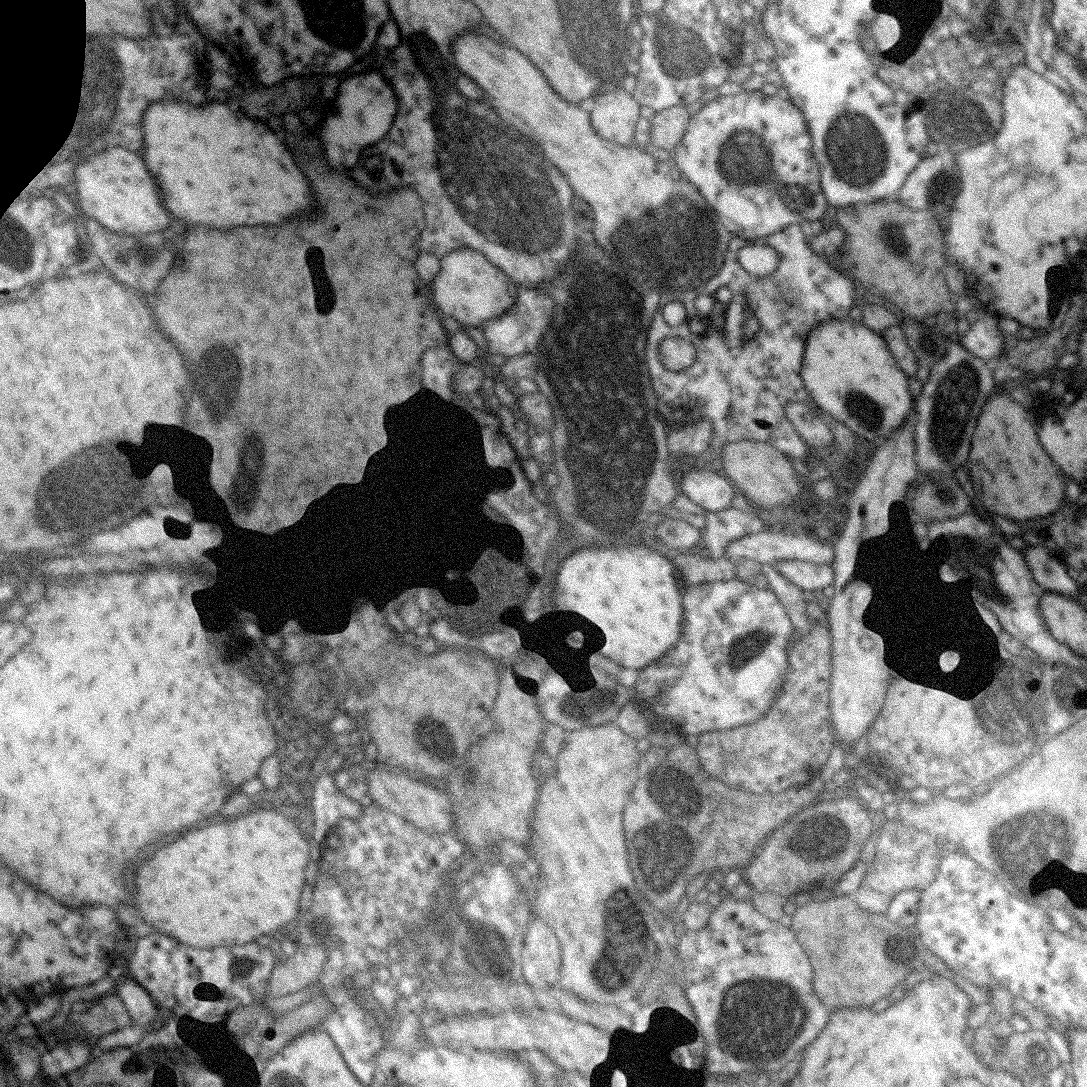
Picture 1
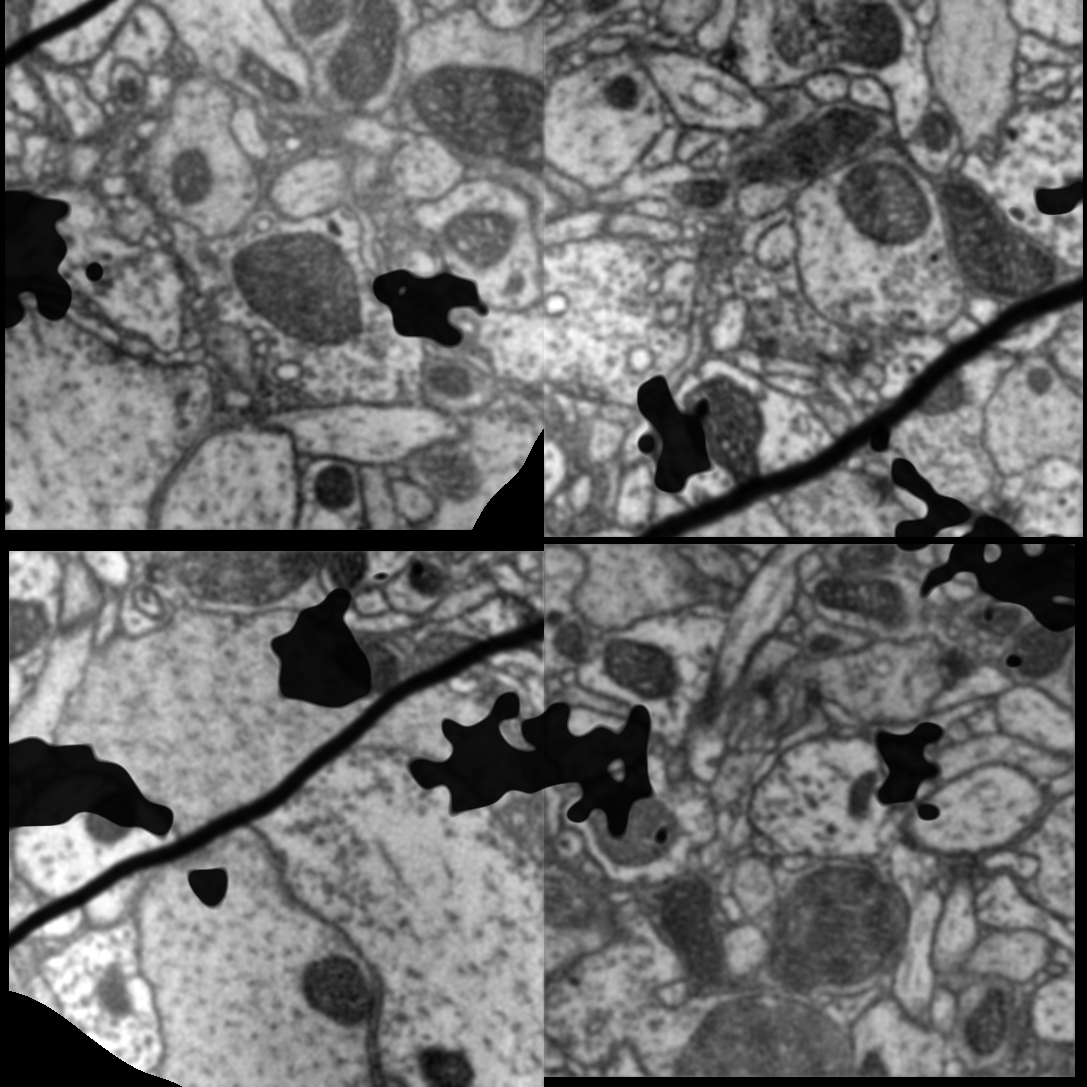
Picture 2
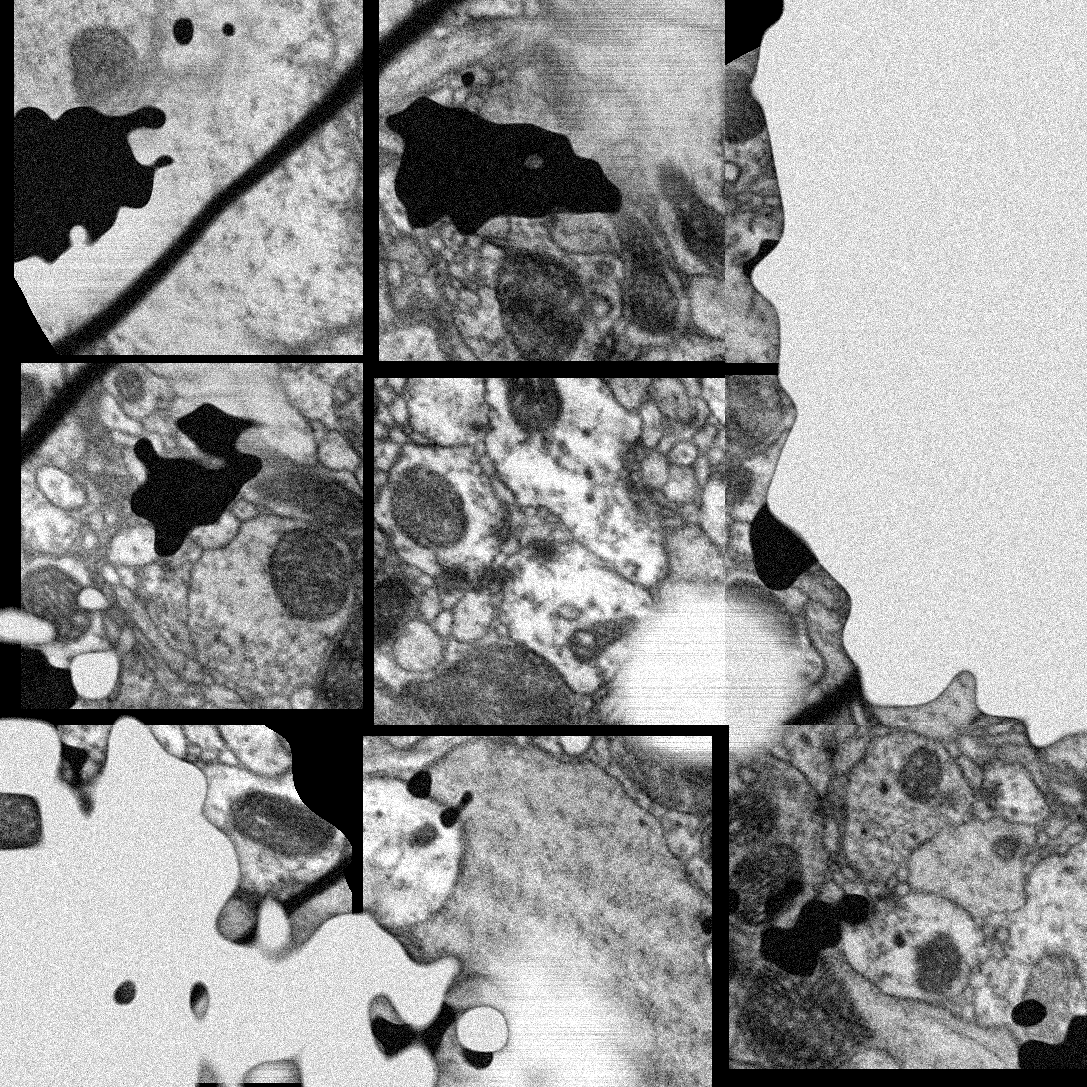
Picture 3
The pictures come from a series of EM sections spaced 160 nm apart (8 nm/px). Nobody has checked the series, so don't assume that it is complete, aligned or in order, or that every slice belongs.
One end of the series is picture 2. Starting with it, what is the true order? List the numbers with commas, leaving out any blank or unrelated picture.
2, 3, 1

